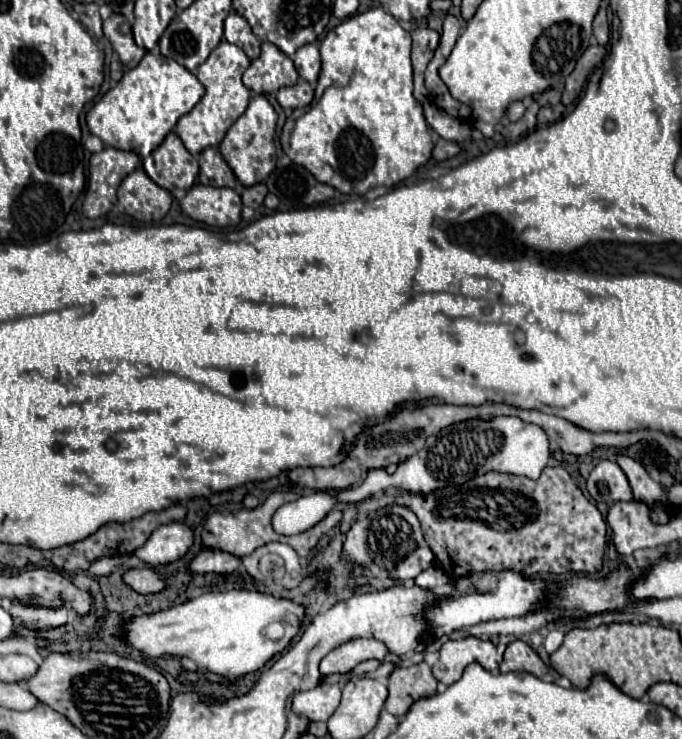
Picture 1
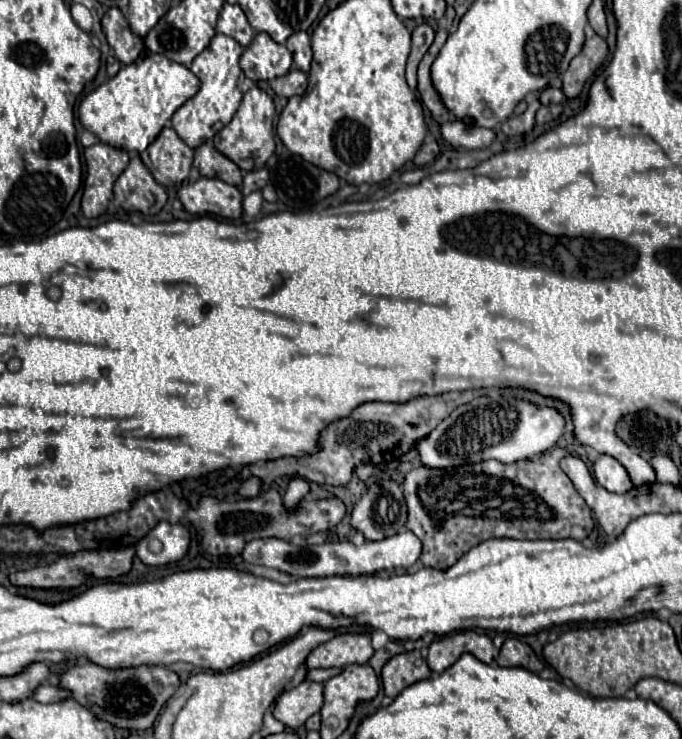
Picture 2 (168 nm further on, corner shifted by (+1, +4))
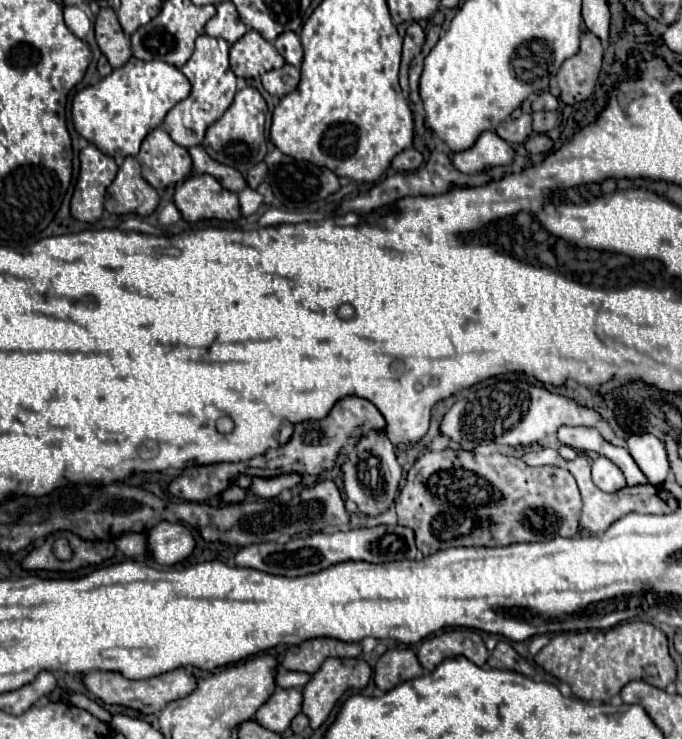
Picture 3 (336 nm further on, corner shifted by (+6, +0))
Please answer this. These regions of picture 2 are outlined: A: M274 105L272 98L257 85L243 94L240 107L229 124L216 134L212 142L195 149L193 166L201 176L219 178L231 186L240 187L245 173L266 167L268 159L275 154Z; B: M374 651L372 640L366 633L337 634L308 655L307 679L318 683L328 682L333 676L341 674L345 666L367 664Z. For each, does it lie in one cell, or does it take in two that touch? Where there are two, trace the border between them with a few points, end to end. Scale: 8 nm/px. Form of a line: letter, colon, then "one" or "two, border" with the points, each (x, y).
A: two, border (212, 142), (221, 153), (244, 173)
B: two, border (342, 667), (332, 666), (309, 669)

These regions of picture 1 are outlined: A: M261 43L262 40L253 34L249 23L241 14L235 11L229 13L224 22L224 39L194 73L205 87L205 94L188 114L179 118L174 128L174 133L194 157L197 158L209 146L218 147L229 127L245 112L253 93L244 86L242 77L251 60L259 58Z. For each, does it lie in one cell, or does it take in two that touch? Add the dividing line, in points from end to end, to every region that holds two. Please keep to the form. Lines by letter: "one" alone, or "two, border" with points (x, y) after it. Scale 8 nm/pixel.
A: two, border (224, 39), (234, 43), (250, 60)

